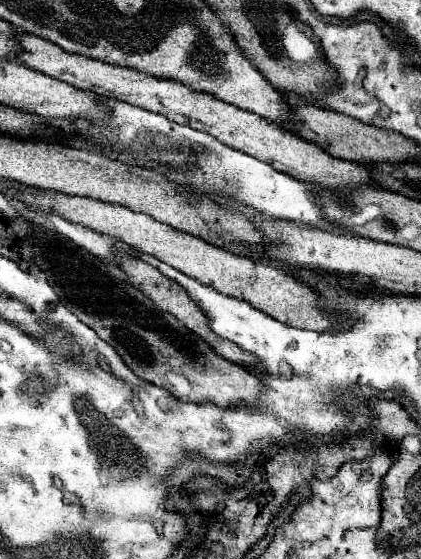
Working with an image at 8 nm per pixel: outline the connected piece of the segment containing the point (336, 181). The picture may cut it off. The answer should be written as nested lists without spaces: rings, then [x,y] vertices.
[[[19,33],[17,39],[21,43],[19,59],[27,67],[31,67],[39,73],[45,73],[53,79],[65,81],[77,89],[91,91],[91,93],[97,93],[97,95],[107,97],[107,99],[119,99],[119,101],[137,105],[141,109],[165,115],[167,119],[171,119],[179,125],[189,125],[197,131],[209,133],[217,141],[221,141],[237,151],[243,151],[251,157],[257,157],[257,159],[273,165],[277,171],[283,171],[295,179],[313,181],[313,183],[319,183],[325,187],[341,187],[341,185],[343,187],[359,187],[361,183],[375,185],[369,179],[369,173],[365,171],[365,167],[361,167],[359,163],[335,159],[329,153],[325,153],[323,149],[315,147],[313,143],[307,143],[305,139],[283,129],[281,125],[267,121],[255,113],[241,111],[235,105],[229,105],[229,103],[225,103],[209,93],[193,91],[193,89],[189,89],[177,81],[171,81],[171,79],[157,79],[157,77],[141,75],[141,71],[129,71],[125,67],[113,67],[113,65],[101,63],[97,59],[73,55],[73,53],[67,53],[65,49],[57,47],[55,43],[49,43],[45,39],[37,39],[35,35],[29,35],[29,33]]]

